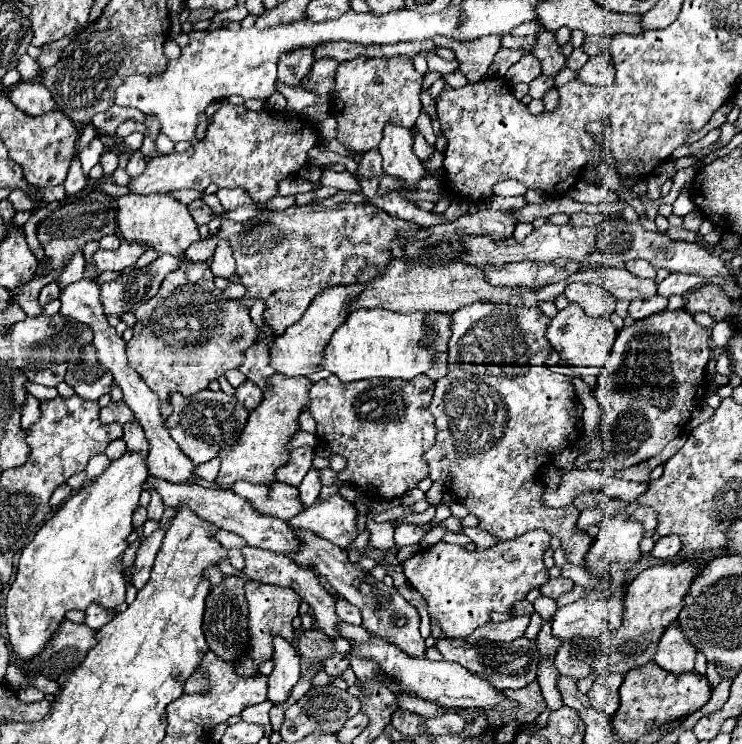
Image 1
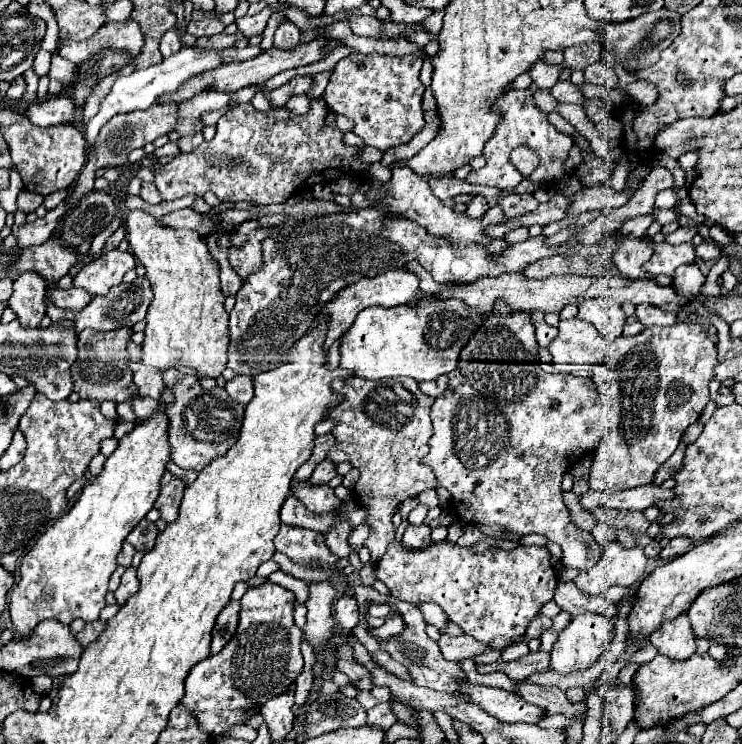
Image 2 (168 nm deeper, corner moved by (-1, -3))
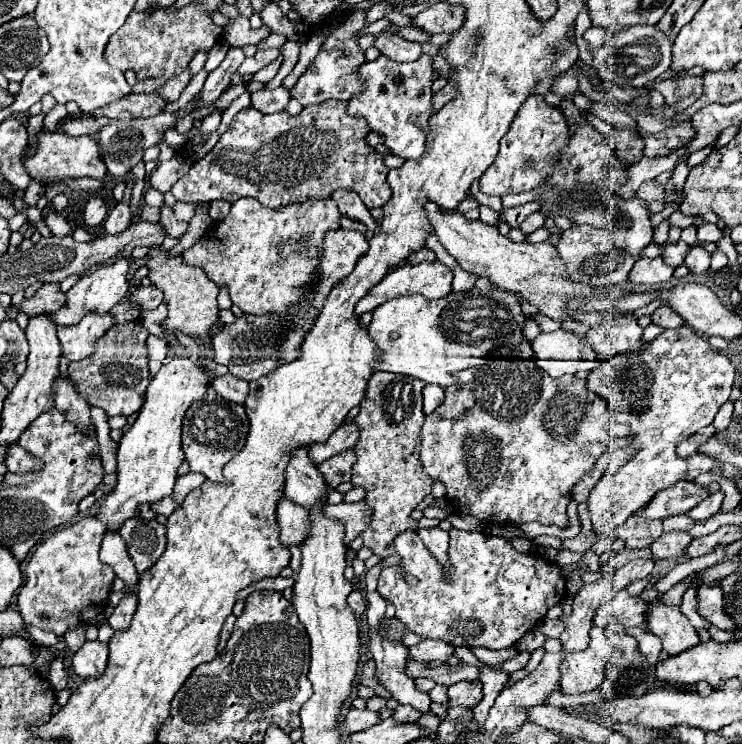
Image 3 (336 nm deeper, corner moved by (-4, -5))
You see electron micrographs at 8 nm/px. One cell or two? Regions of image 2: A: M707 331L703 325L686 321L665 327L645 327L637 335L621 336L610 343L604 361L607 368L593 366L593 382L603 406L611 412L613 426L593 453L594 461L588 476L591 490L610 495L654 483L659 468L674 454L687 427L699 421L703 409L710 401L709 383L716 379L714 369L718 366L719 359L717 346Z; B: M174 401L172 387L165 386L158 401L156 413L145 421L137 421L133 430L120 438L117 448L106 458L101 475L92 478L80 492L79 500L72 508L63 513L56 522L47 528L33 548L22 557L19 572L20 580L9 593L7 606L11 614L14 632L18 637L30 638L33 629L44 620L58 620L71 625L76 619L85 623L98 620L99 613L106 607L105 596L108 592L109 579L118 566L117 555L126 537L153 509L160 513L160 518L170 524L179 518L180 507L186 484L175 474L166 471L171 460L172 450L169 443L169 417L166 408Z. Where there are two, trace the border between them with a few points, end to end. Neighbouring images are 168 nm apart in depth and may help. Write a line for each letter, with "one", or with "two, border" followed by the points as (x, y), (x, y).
A: one
B: two, border (166, 471), (161, 478), (161, 487), (153, 504), (154, 506)

